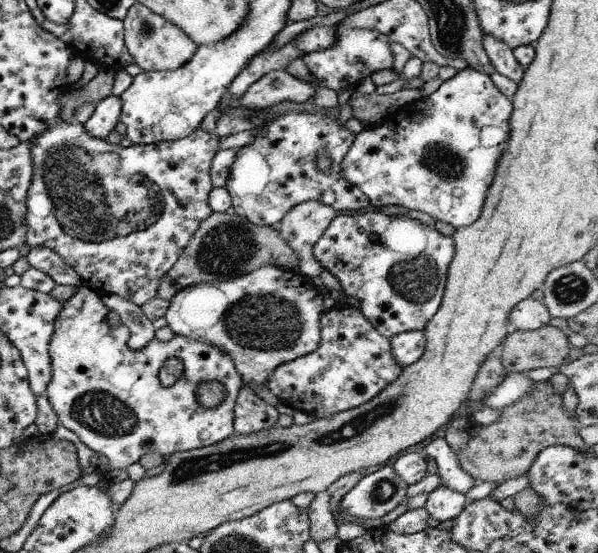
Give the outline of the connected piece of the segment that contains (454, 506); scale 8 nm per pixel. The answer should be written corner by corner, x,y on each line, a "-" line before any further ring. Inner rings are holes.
439,486
428,493
423,507
434,520
444,522
458,517
464,506
463,494

